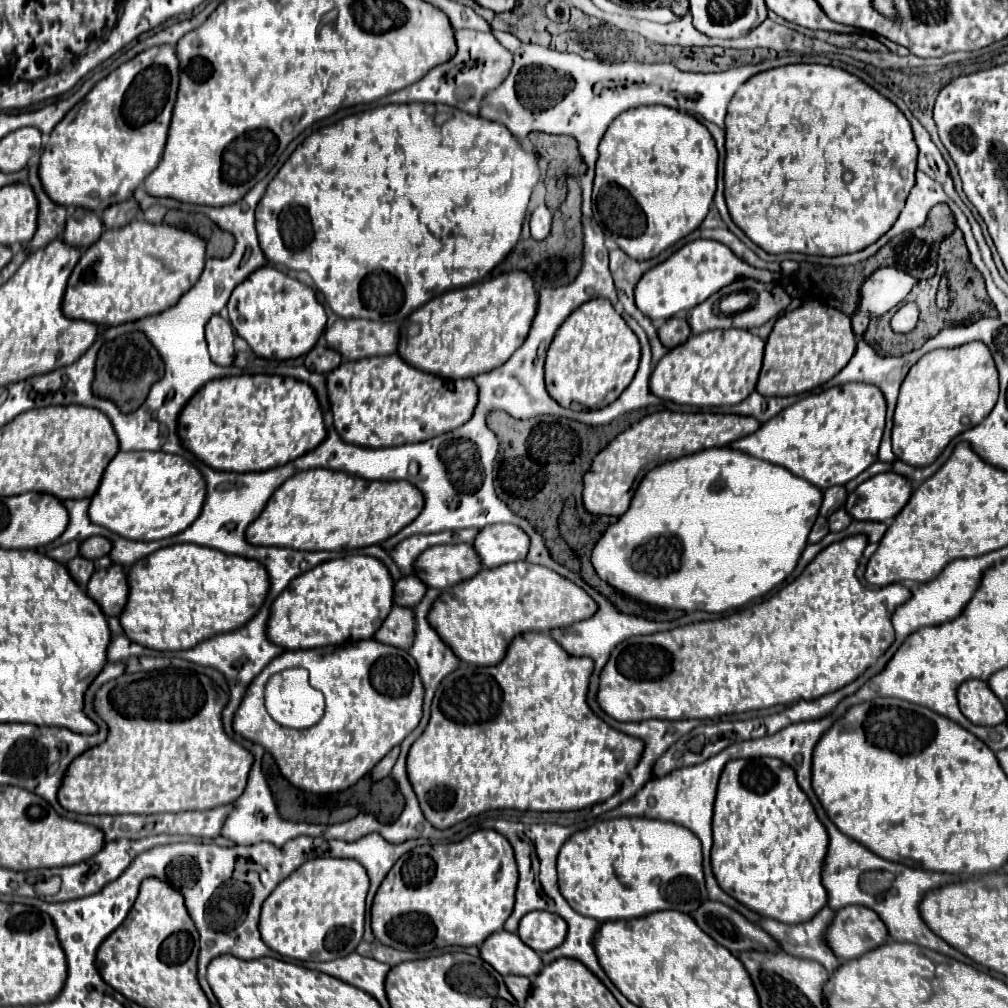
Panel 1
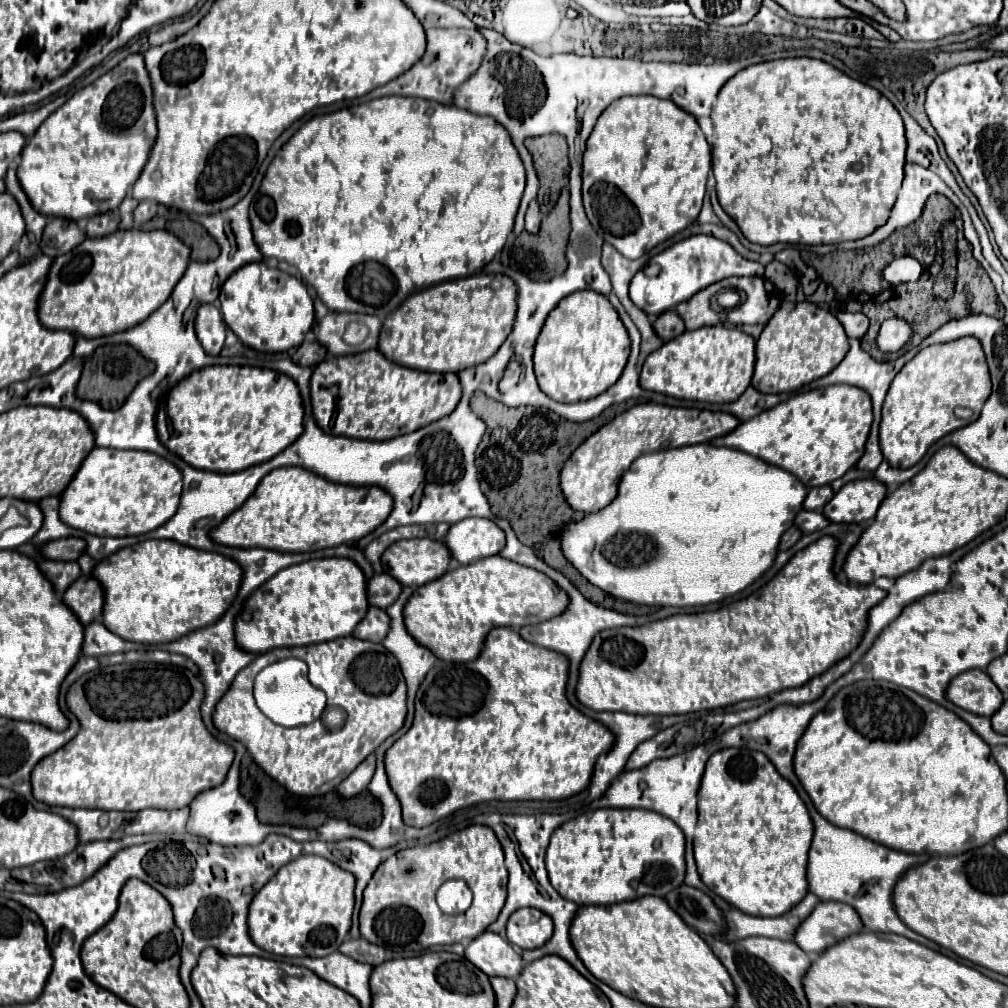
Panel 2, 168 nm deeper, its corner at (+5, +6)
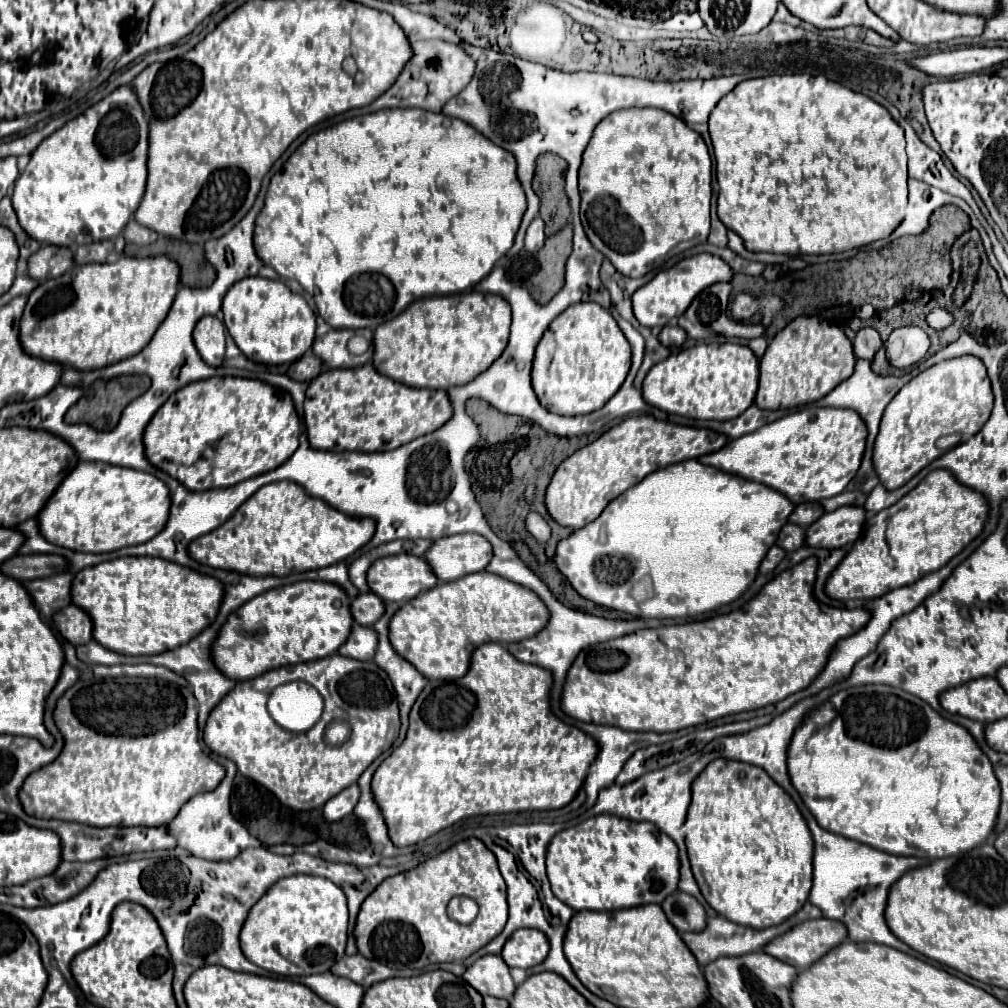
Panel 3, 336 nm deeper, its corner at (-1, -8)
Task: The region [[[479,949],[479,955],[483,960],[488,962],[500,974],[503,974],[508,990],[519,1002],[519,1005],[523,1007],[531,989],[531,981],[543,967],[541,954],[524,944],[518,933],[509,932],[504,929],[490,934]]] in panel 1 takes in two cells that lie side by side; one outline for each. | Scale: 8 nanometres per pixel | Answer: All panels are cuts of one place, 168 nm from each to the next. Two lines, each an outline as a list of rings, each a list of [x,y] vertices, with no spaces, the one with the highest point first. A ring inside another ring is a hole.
[[[508,930],[493,932],[479,949],[483,960],[503,977],[518,975],[532,980],[543,967],[541,954],[524,944],[518,933]]]
[[[507,975],[504,977],[504,982],[512,996],[516,998],[519,1005],[523,1007],[527,1000],[528,993],[531,989],[531,979],[526,976]]]

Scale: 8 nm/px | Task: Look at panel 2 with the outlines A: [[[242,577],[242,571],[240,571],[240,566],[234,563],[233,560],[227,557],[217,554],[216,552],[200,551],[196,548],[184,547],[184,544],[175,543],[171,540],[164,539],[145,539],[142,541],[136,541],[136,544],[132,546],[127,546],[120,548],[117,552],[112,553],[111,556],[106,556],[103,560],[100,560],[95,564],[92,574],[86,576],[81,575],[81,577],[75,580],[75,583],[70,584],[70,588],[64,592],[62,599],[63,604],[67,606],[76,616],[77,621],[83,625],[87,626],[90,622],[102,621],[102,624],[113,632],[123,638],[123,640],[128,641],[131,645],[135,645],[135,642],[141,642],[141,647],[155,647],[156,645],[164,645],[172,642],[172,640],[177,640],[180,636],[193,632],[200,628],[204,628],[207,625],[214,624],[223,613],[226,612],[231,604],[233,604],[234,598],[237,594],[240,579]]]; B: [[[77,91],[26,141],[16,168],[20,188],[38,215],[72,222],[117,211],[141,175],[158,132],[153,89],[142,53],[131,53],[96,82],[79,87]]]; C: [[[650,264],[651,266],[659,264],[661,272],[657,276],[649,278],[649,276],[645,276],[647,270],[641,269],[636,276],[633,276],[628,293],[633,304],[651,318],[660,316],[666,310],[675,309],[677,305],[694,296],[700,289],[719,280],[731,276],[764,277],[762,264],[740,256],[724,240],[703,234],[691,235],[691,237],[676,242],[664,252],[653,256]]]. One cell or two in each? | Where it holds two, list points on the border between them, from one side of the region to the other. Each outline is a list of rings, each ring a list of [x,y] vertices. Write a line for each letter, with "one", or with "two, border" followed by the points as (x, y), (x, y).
A: two, border (90, 575), (98, 581), (102, 588), (101, 619)
B: one
C: one

